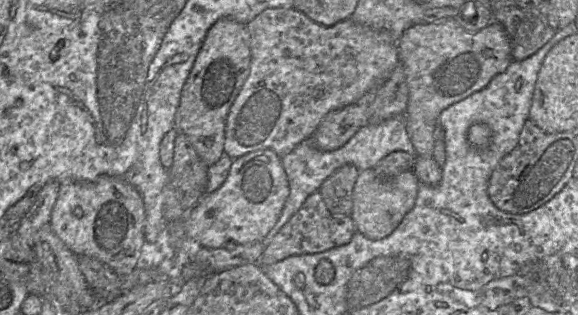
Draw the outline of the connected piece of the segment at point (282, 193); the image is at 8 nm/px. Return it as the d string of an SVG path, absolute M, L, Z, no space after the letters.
M258 150L233 160L228 176L215 192L206 193L186 215L185 235L208 249L260 243L278 221L289 195L281 157L272 150Z

